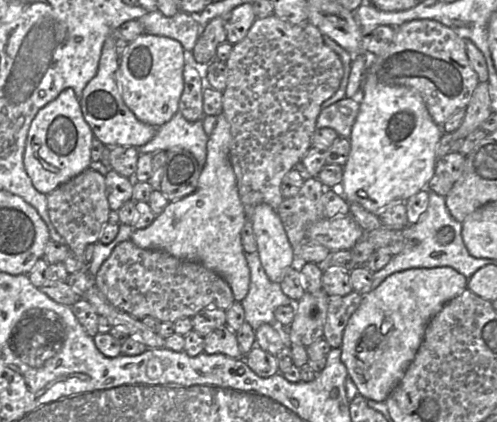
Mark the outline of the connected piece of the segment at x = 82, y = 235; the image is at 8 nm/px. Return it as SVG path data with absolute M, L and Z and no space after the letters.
M88 168L48 194L47 209L53 227L65 239L70 253L84 263L86 247L99 242L109 223L111 208L106 194L105 176Z

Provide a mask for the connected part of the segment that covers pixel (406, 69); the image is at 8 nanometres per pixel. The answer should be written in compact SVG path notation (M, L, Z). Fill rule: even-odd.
M431 19L405 22L394 28L394 37L386 51L371 57L363 82L402 86L417 93L432 120L438 125L455 112L466 108L479 80L465 51L465 40L453 29Z

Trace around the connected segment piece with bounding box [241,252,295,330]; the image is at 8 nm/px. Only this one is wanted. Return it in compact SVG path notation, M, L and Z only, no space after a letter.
M257 252L246 254L246 260L250 269L250 286L247 296L241 302L245 322L254 330L263 324L277 326L274 311L278 307L295 303L283 293L280 283L269 279Z

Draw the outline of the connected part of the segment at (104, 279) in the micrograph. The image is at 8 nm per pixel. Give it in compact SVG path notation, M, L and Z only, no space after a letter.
M131 240L116 246L94 277L94 284L113 306L138 320L153 317L161 322L174 323L180 318L193 318L204 309L227 311L236 302L230 285L216 272L200 263L181 260L163 251L139 248Z

